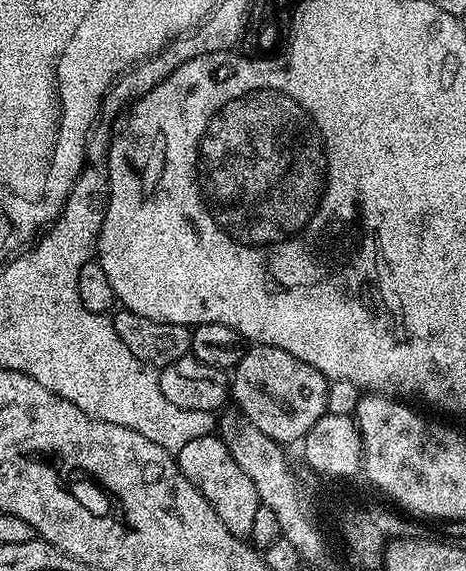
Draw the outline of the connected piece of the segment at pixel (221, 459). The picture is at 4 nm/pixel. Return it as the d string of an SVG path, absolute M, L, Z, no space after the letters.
M219 435L203 436L194 438L194 442L186 442L186 446L175 453L175 458L180 473L200 491L206 502L210 502L222 526L226 526L230 534L247 538L260 505L258 490L254 490L254 482L250 482L250 478L246 478L245 472L239 468L238 462L234 462L230 450L226 450Z

